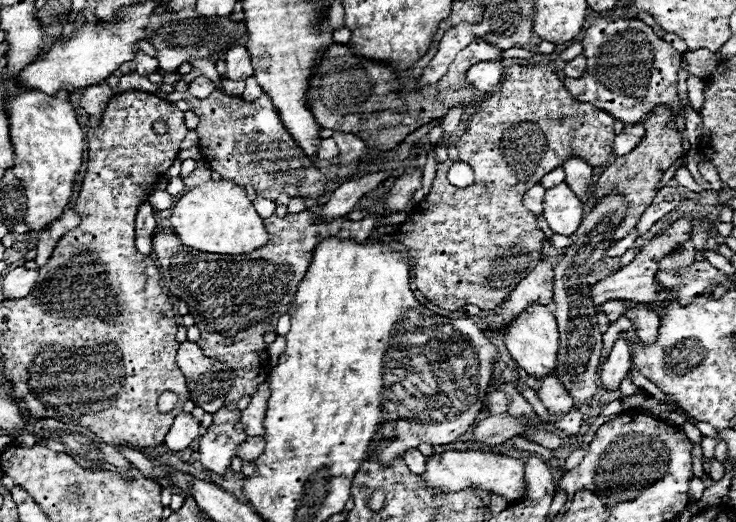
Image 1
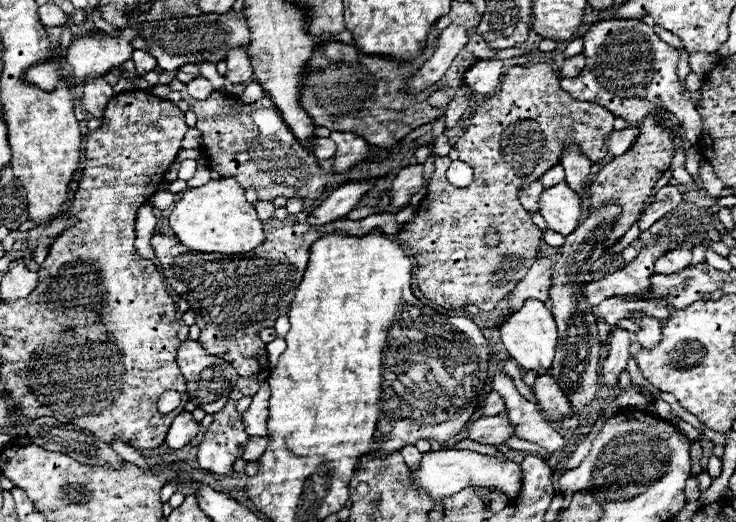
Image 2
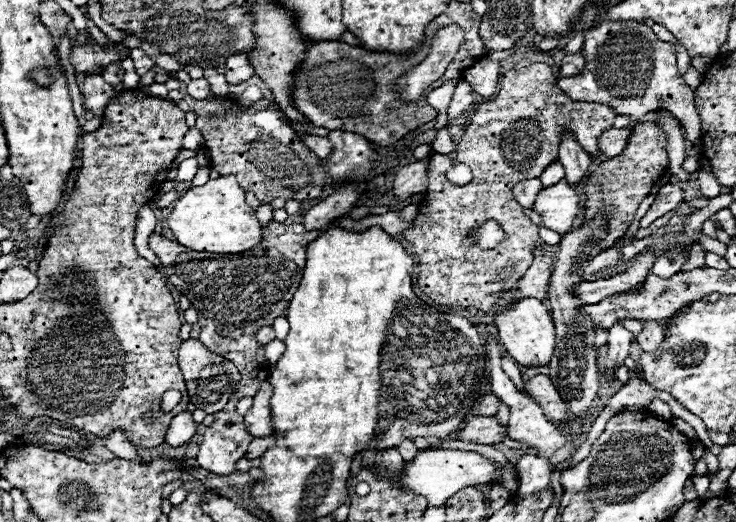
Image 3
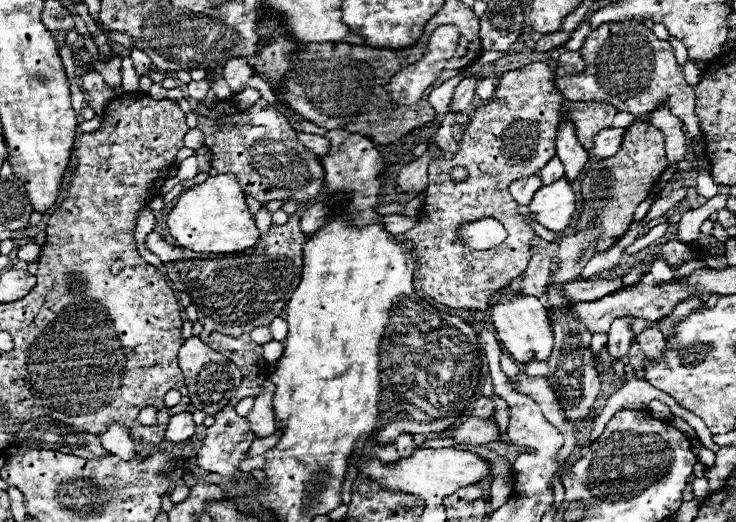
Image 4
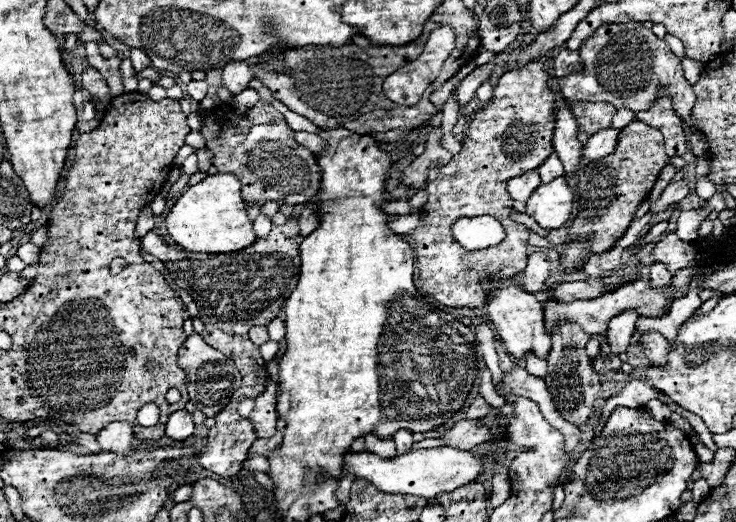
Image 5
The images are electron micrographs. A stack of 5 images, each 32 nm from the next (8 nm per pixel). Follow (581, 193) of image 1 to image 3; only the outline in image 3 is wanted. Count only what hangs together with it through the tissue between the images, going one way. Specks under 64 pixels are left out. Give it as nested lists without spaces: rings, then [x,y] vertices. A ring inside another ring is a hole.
[[[570,134],[562,138],[558,160],[566,168],[566,182],[570,186],[578,186],[588,176],[588,166],[592,162],[590,156],[576,144],[576,140]]]

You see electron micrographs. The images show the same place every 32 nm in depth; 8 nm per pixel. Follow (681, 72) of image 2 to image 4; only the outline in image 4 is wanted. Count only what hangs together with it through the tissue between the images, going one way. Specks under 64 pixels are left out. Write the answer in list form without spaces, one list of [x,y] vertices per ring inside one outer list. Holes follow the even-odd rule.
[[[674,37],[670,38],[668,42],[674,48],[674,53],[677,58],[678,64],[683,67],[685,62],[688,61],[687,49],[680,40]]]

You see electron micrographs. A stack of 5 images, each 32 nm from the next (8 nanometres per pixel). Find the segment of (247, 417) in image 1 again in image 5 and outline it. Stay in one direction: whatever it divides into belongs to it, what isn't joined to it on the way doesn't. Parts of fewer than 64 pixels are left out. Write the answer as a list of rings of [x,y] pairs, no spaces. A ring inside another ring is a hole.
[[[272,380],[266,382],[264,392],[256,398],[256,406],[252,410],[252,414],[248,416],[252,420],[254,432],[258,434],[258,438],[270,438],[276,434],[276,384]]]

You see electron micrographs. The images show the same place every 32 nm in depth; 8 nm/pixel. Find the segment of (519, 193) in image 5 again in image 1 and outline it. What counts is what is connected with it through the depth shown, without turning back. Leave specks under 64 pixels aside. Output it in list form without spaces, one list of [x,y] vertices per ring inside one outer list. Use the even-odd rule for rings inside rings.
[[[536,184],[532,190],[528,190],[528,194],[524,196],[524,206],[536,214],[536,216],[542,216],[544,214],[544,194],[546,190],[540,188],[540,184]]]

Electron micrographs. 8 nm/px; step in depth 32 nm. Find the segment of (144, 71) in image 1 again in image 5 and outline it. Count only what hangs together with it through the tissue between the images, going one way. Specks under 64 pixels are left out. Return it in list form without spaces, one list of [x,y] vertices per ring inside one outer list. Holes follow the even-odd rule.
[[[132,48],[130,58],[132,58],[132,64],[134,64],[136,72],[142,72],[142,70],[146,70],[150,66],[150,58],[142,50],[138,50],[138,48]]]

